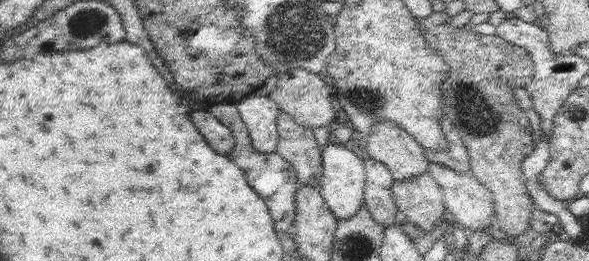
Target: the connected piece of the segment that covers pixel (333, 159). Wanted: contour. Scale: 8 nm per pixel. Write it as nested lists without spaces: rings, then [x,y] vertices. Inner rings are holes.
[[[333,139],[322,149],[322,178],[319,185],[322,198],[337,220],[349,220],[364,205],[364,187],[366,167],[364,160],[353,151],[345,148],[343,143]]]

